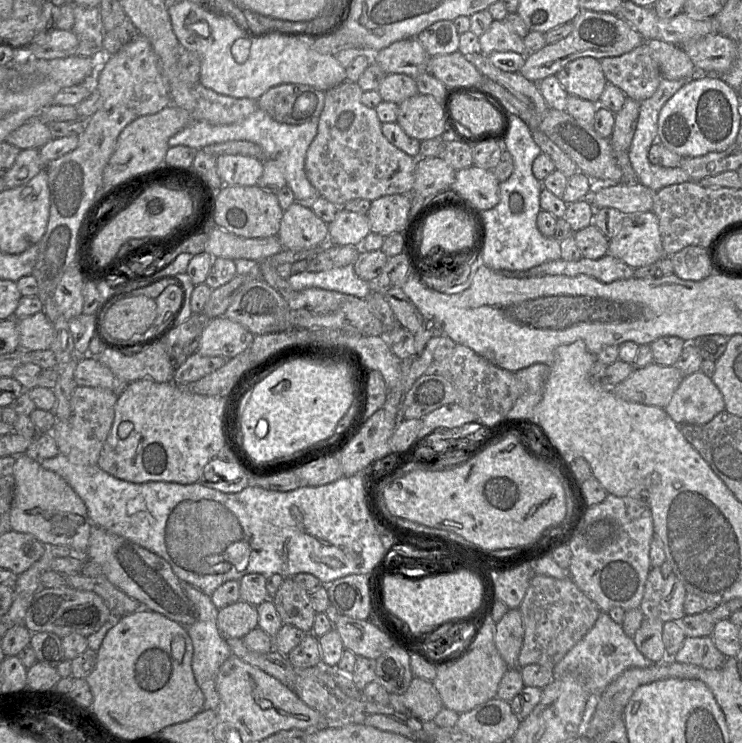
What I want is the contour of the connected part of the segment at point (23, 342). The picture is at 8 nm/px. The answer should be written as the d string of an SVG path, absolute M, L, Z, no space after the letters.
M42 311L18 319L17 325L20 349L36 351L50 348L54 340L54 327Z

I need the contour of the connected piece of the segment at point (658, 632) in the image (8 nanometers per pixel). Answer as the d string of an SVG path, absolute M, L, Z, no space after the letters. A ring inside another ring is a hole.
M644 618L633 637L639 652L653 663L659 663L665 655L662 640L663 622L654 618Z

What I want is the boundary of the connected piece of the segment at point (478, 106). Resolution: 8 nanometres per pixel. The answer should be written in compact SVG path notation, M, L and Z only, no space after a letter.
M455 95L451 101L451 111L459 123L474 133L498 133L501 129L501 116L496 108L475 95Z

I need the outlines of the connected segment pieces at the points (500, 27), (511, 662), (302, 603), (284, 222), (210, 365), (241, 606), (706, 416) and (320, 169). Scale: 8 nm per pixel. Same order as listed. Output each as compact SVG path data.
M493 20L486 32L479 36L480 51L490 55L492 52L514 51L527 56L523 38L515 33L506 20Z
M518 608L509 609L495 624L494 642L509 668L518 667L518 657L524 640L524 624Z
M292 577L284 578L272 601L283 624L295 626L306 633L312 632L316 611L310 593Z
M294 201L283 212L277 236L283 249L309 249L328 240L328 223L319 218L308 203Z
M198 352L190 355L180 366L175 367L173 381L178 386L187 386L222 367L227 359L219 356L203 356Z
M238 600L219 609L217 625L225 638L243 638L258 627L258 611L255 605Z
M701 371L685 377L665 407L677 424L692 425L704 425L724 410L721 391Z
M345 80L344 82L325 91L325 100L323 110L318 118L317 135L310 144L305 158L305 172L308 180L316 188L318 195L324 197L330 202L343 206L347 201L355 198L364 198L374 200L378 197L388 194L410 194L412 195L412 187L414 183L414 171L417 164L418 157L412 157L403 150L393 145L382 133L382 122L380 121L375 108L370 108L364 105L361 101L363 90L357 82Z

